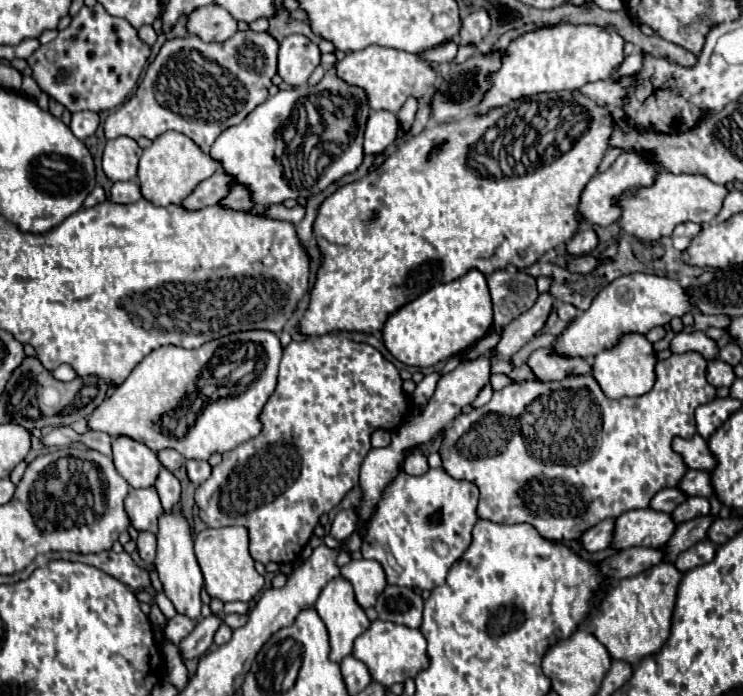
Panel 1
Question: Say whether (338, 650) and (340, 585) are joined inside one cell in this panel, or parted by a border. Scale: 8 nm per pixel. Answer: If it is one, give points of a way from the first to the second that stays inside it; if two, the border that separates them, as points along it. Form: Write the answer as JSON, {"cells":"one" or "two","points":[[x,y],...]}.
{"cells":"one","points":[[336,628]]}

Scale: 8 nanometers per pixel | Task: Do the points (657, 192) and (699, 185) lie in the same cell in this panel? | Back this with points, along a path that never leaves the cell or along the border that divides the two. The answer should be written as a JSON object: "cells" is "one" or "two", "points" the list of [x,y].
{"cells":"one","points":[[660,186]]}

